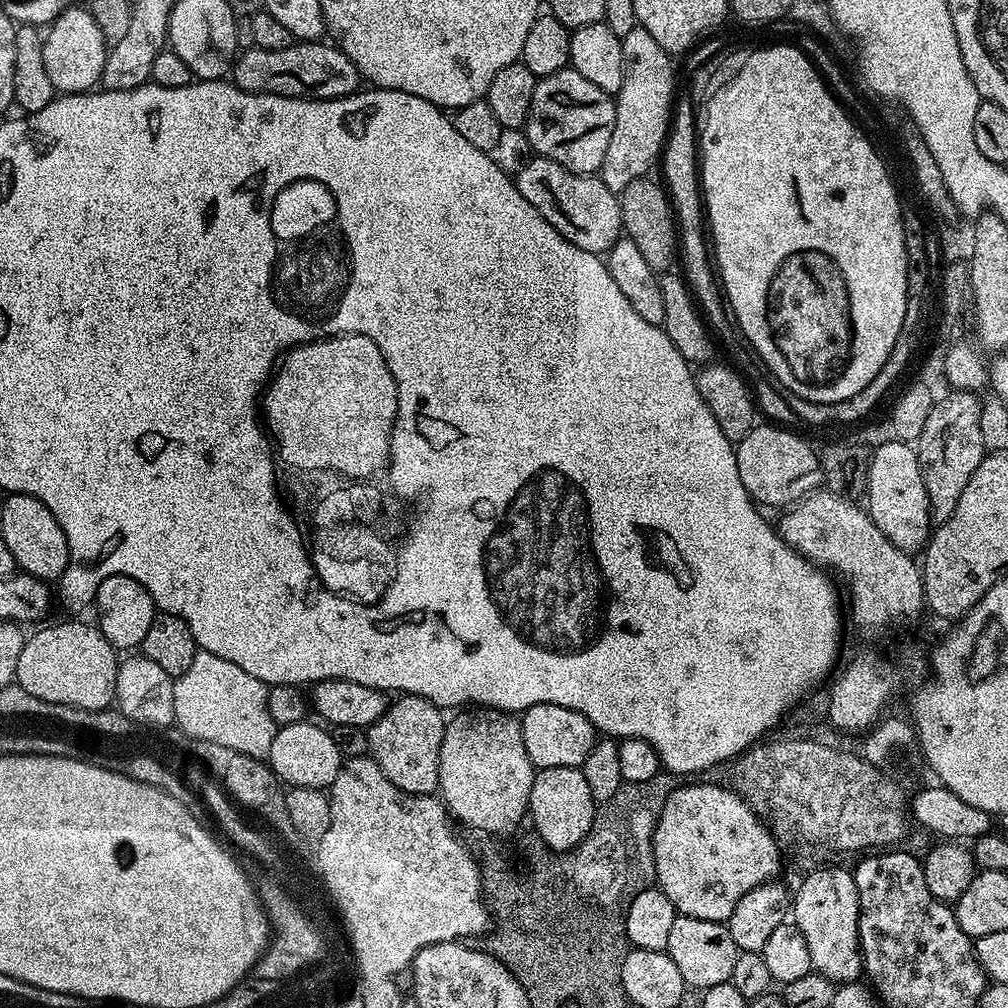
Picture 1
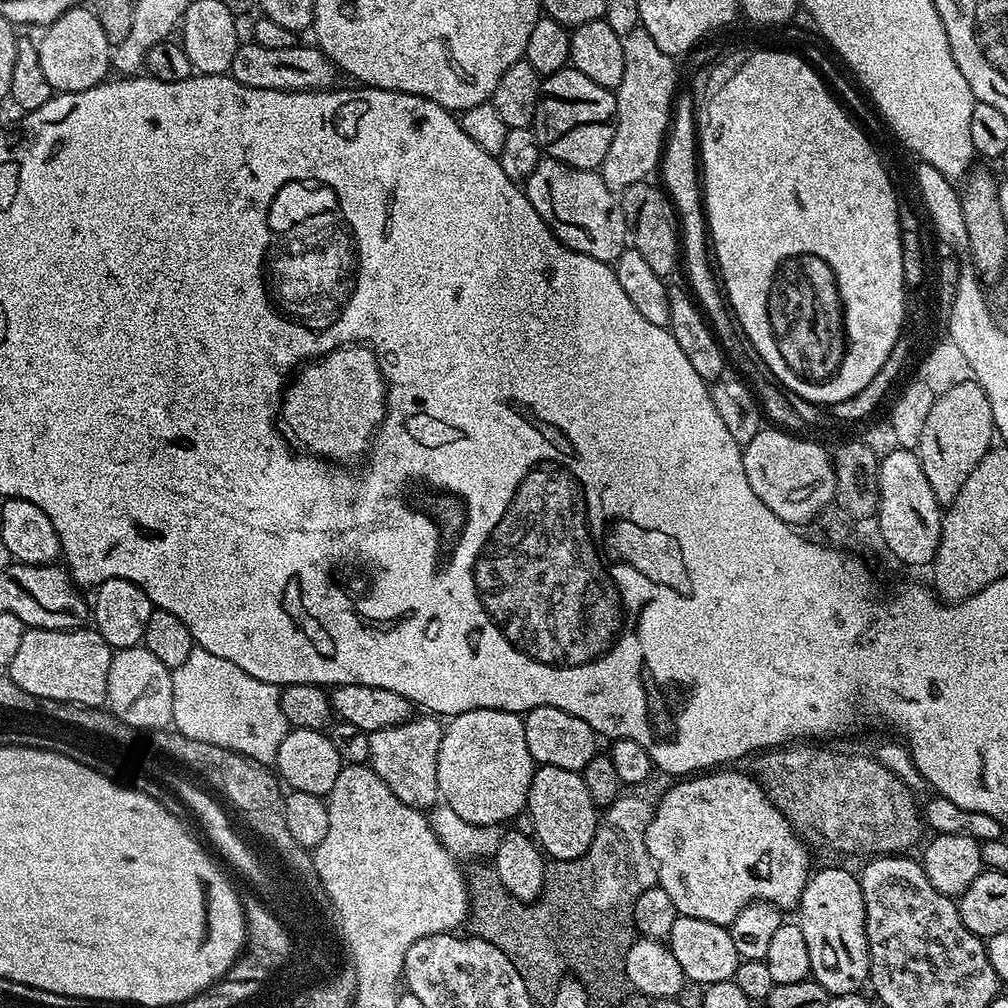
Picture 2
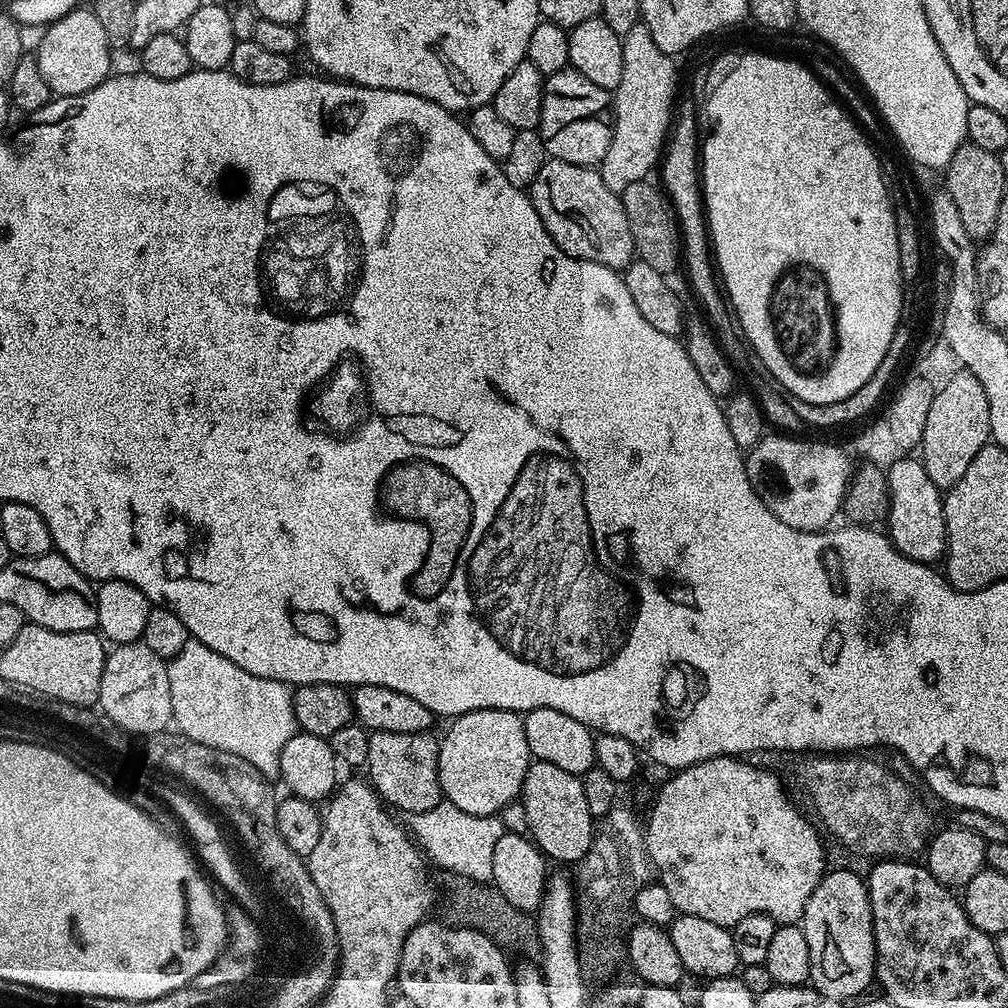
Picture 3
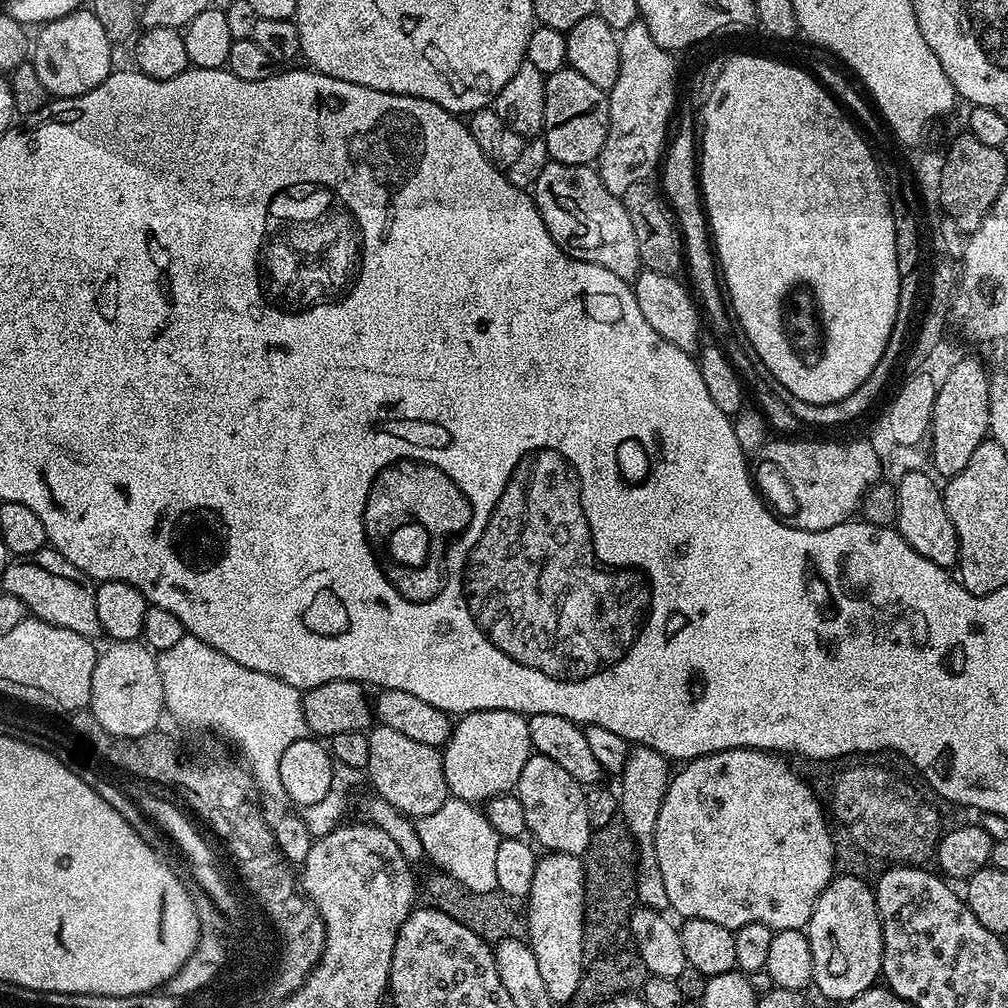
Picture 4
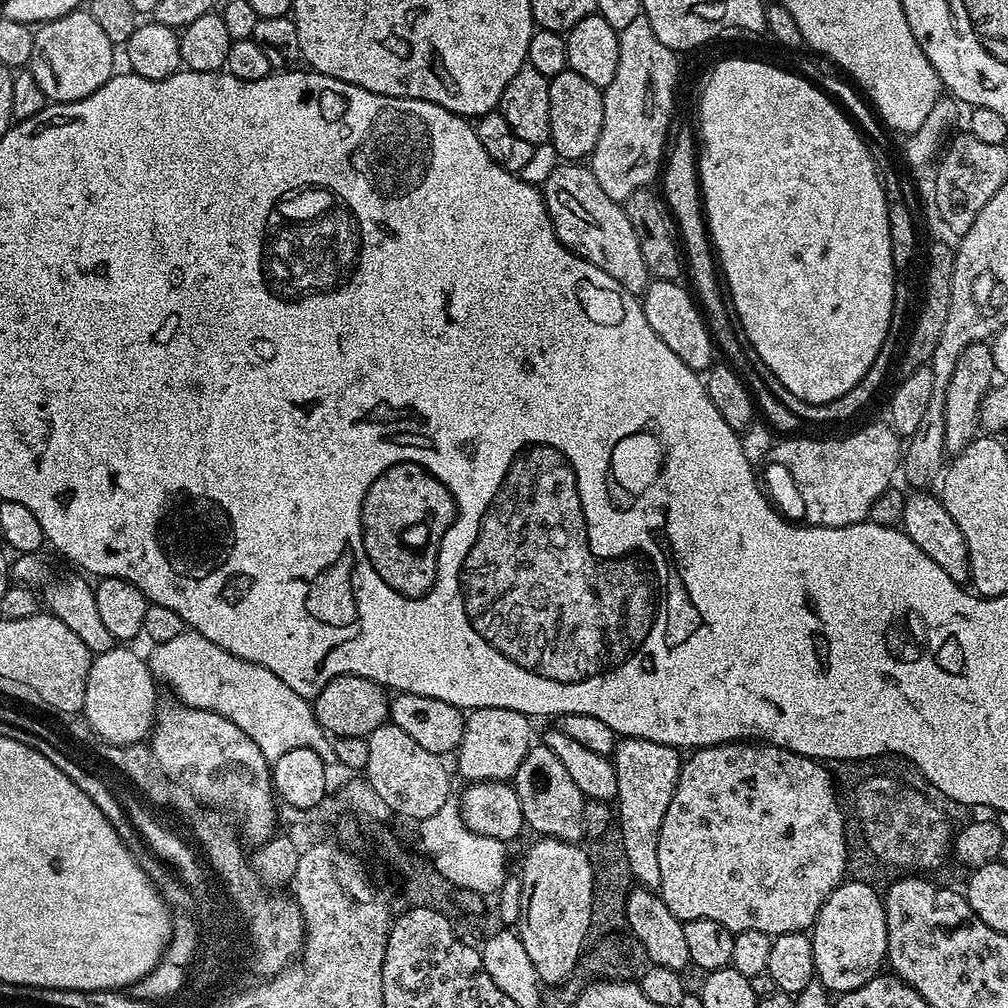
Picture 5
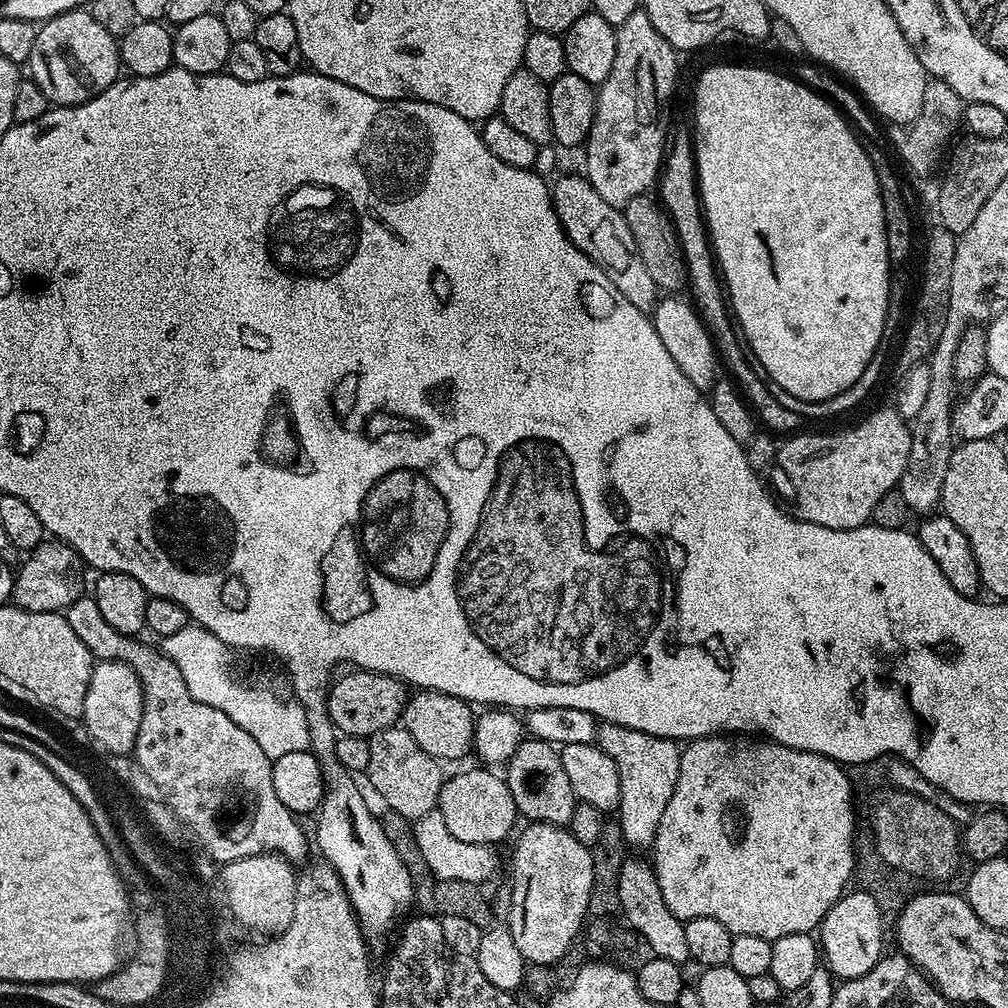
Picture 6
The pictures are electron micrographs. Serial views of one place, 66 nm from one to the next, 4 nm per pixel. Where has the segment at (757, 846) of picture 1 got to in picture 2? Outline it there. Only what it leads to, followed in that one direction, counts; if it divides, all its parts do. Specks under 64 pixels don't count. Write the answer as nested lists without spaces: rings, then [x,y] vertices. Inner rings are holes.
[[[708,770],[703,774],[693,774],[687,778],[680,778],[666,790],[665,796],[657,802],[656,812],[653,814],[650,826],[646,826],[646,850],[650,854],[652,863],[656,865],[656,879],[662,891],[669,894],[674,902],[677,913],[690,918],[702,918],[702,922],[714,922],[715,924],[729,925],[738,918],[738,910],[742,910],[750,902],[765,900],[775,904],[781,910],[795,909],[802,898],[802,890],[806,886],[810,875],[808,868],[808,848],[799,840],[797,829],[776,809],[767,792],[760,785],[759,780],[748,776],[744,772],[728,772],[732,770]]]

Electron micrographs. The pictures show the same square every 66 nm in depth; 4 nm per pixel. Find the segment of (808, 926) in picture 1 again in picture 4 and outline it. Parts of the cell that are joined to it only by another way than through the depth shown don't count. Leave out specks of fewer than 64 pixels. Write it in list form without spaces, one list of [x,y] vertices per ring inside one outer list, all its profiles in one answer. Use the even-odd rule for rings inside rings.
[[[833,875],[822,890],[806,931],[814,954],[814,988],[828,1000],[847,1002],[881,979],[882,926],[873,885],[860,876],[840,875]]]

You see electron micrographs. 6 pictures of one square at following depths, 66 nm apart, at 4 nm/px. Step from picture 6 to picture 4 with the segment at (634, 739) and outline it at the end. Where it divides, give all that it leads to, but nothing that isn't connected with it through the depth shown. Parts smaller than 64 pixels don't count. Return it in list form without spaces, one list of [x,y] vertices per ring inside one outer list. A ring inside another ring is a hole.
[[[636,746],[629,751],[626,766],[619,772],[620,780],[619,815],[632,840],[637,846],[636,897],[643,906],[662,912],[668,908],[669,898],[666,886],[663,885],[661,872],[658,870],[656,847],[653,846],[654,830],[657,828],[658,810],[662,810],[662,802],[666,798],[670,779],[670,761],[668,757],[658,754],[653,748]]]

